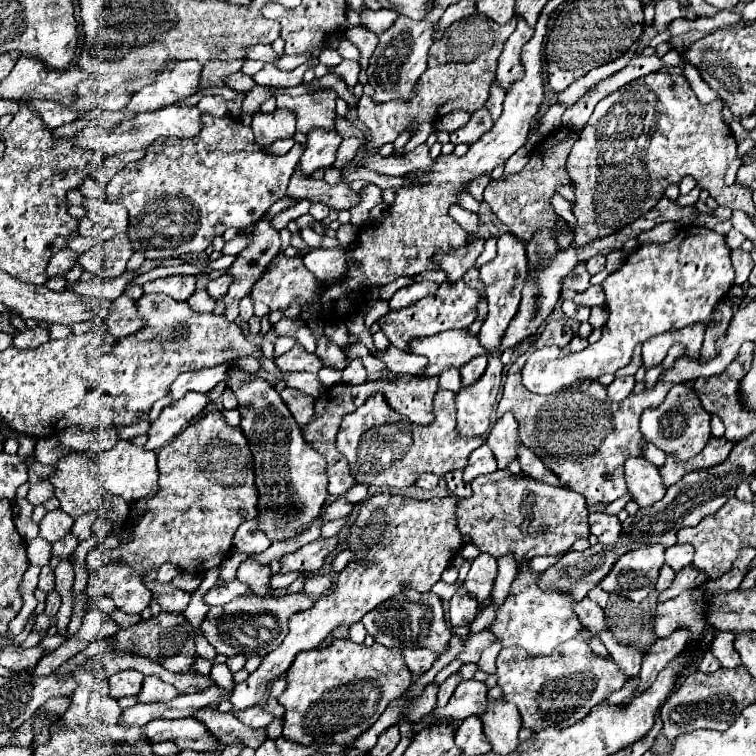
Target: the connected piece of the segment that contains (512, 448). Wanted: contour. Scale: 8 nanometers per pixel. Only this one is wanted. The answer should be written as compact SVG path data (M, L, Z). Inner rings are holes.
M506 413L496 421L492 427L486 443L494 451L494 457L498 461L498 469L508 469L508 465L518 459L518 423L512 413Z

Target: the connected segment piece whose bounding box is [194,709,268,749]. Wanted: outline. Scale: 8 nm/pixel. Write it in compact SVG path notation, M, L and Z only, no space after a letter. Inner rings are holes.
M206 709L206 711L198 711L198 715L194 717L200 719L206 727L210 727L210 731L218 735L222 745L242 745L242 747L258 749L268 739L266 729L246 727L232 713L218 713L214 709Z

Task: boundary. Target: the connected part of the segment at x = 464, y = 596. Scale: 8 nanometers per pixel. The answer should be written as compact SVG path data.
M458 585L456 593L450 599L450 623L452 627L468 625L478 611L478 603L474 601L474 595L470 595L462 585Z

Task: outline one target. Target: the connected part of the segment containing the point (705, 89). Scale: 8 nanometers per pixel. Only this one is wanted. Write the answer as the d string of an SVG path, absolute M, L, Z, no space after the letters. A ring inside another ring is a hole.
M684 65L684 73L686 73L686 77L688 77L688 81L690 81L690 87L692 87L692 91L696 93L696 97L700 99L700 103L712 103L712 101L718 101L720 99L720 95L716 93L716 91L712 91L704 81L702 81L702 77L696 73L696 69L694 67L690 67L690 65Z

